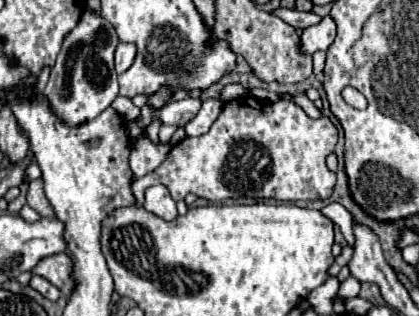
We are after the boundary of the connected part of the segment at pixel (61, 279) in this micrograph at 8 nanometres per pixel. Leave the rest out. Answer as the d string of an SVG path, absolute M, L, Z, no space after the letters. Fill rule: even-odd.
M56 253L50 257L44 257L34 269L34 275L40 275L44 279L48 279L52 285L56 285L64 295L70 295L72 291L72 279L70 279L70 271L72 271L72 261L66 253Z

